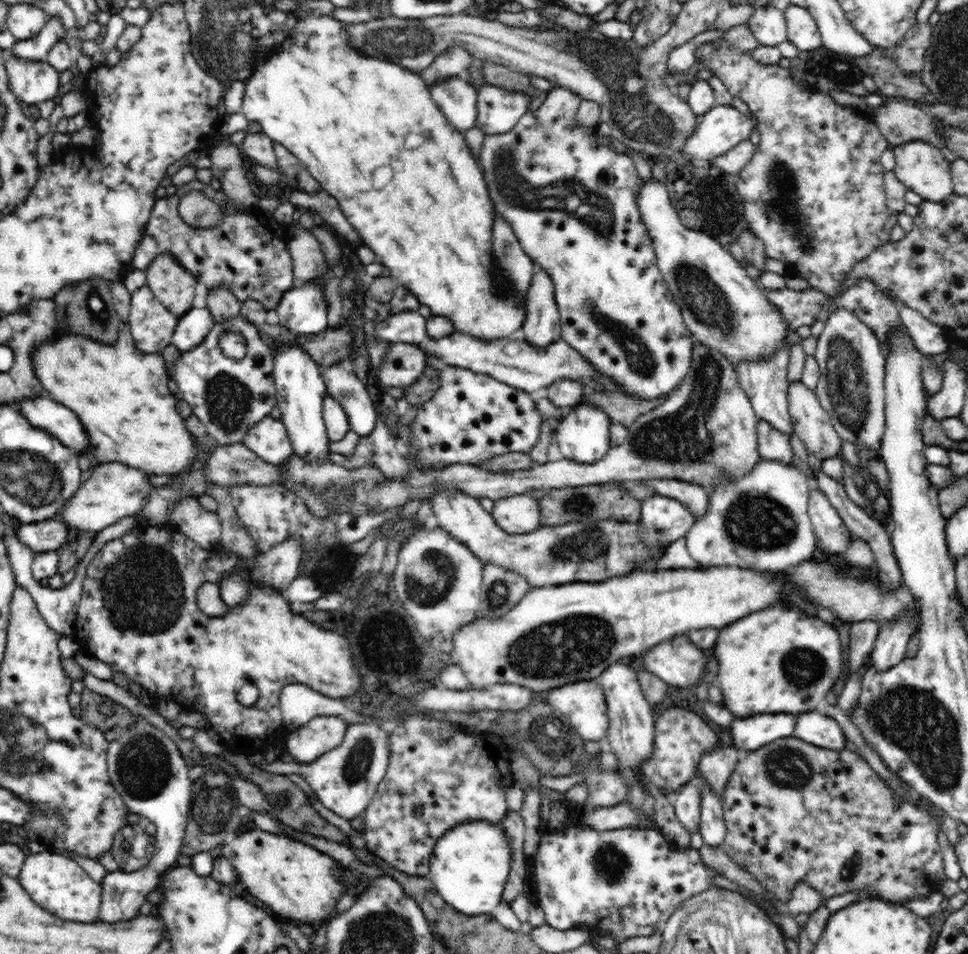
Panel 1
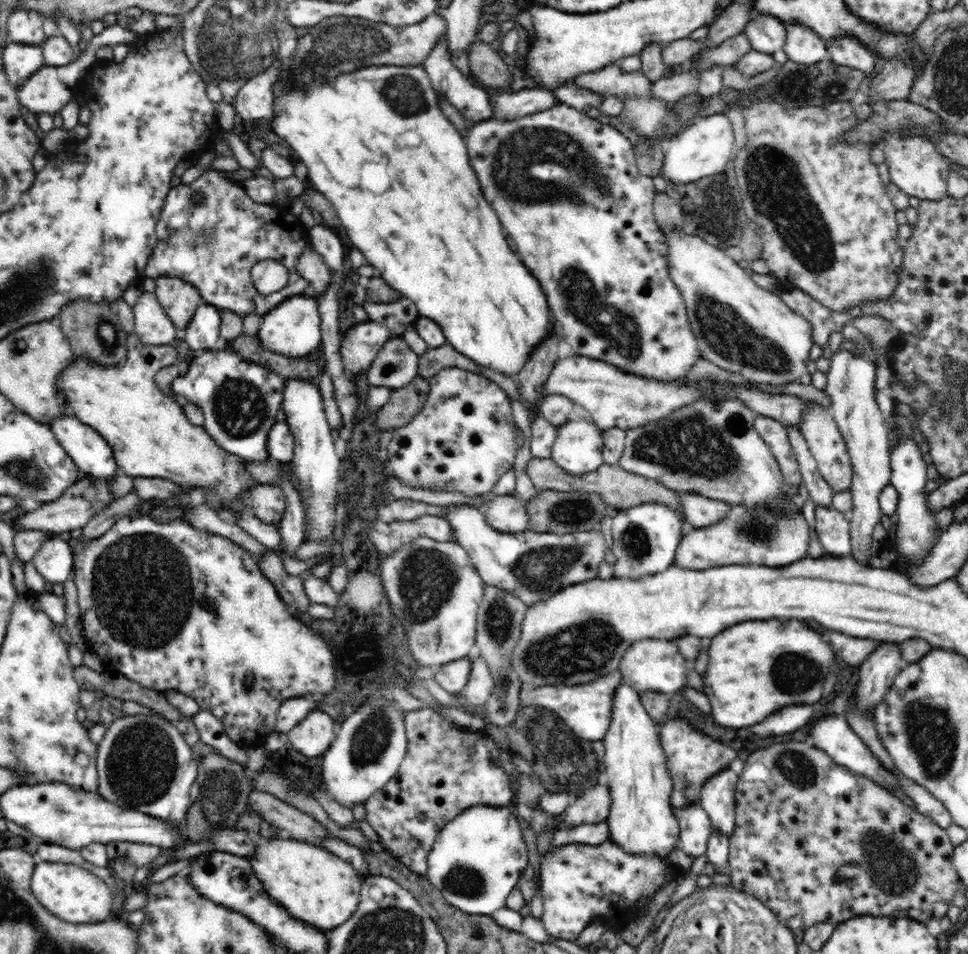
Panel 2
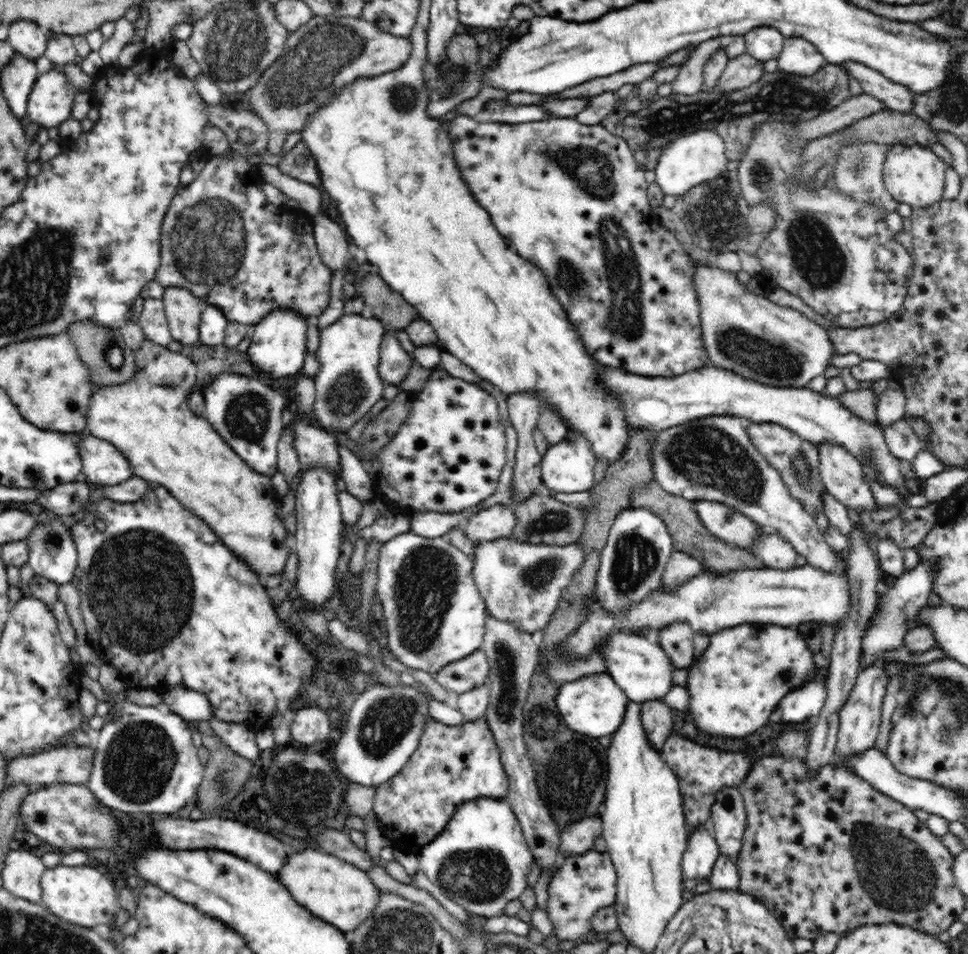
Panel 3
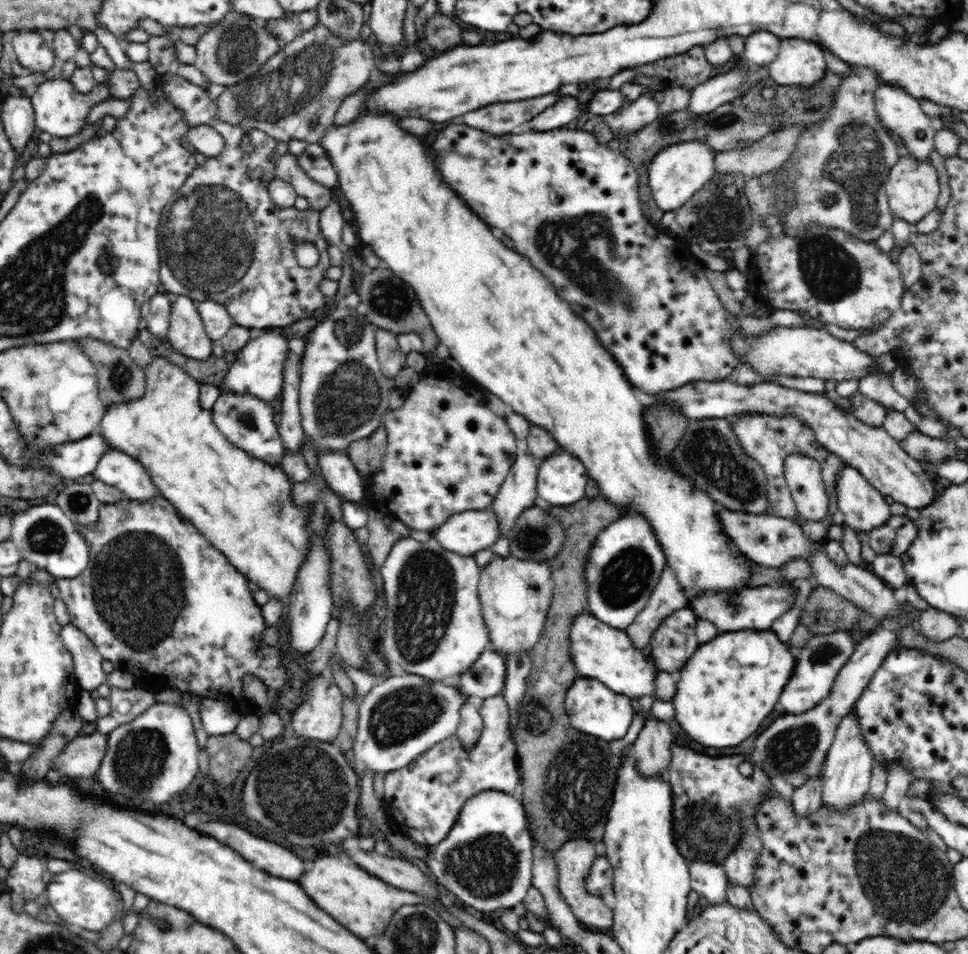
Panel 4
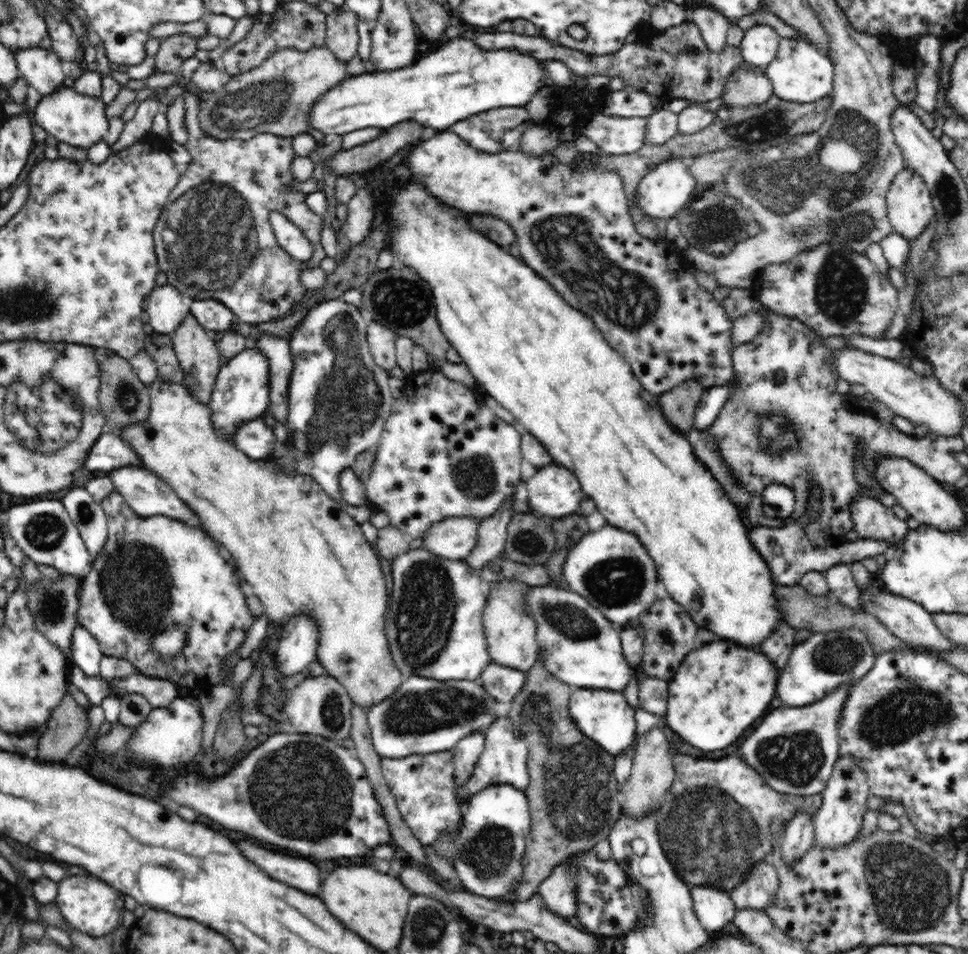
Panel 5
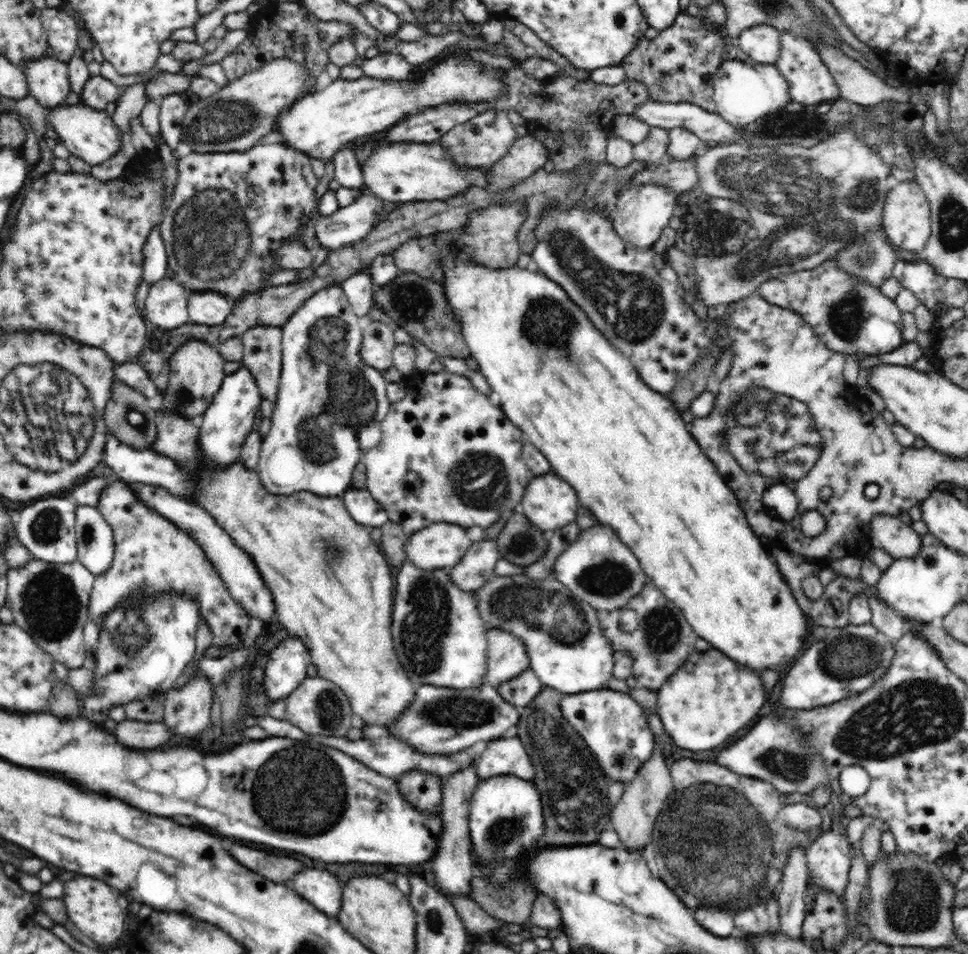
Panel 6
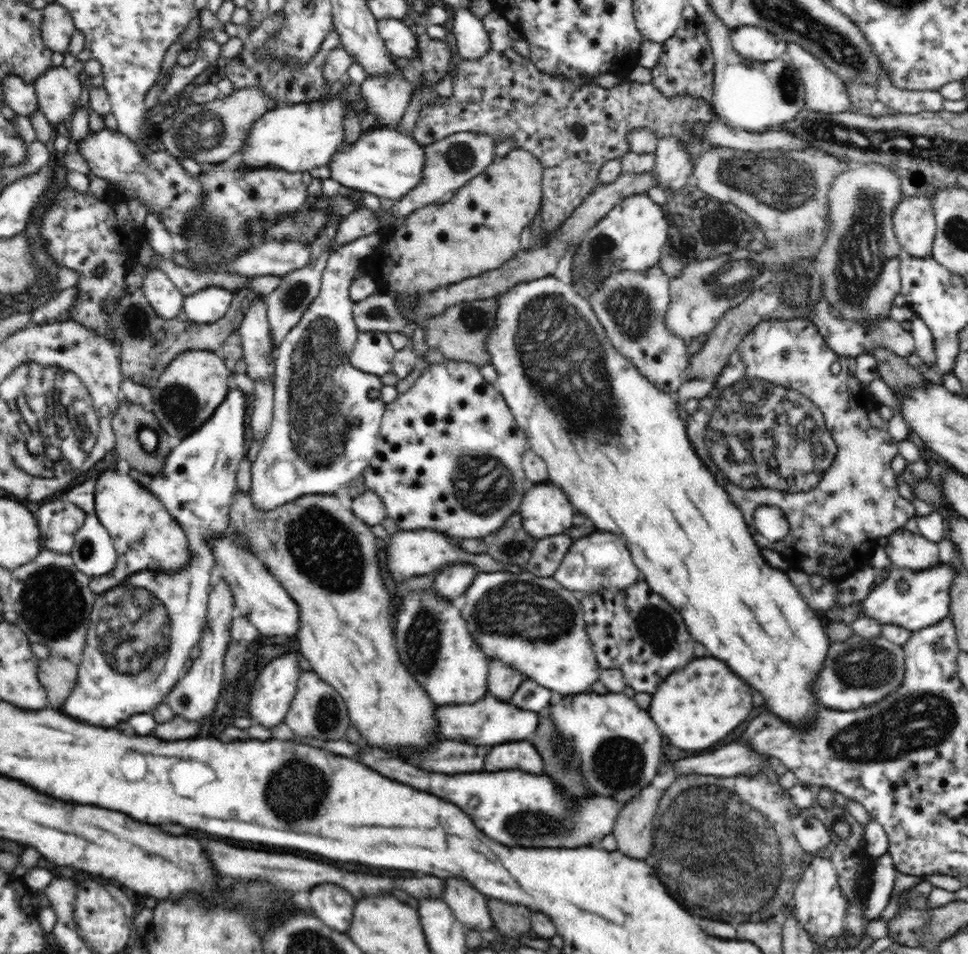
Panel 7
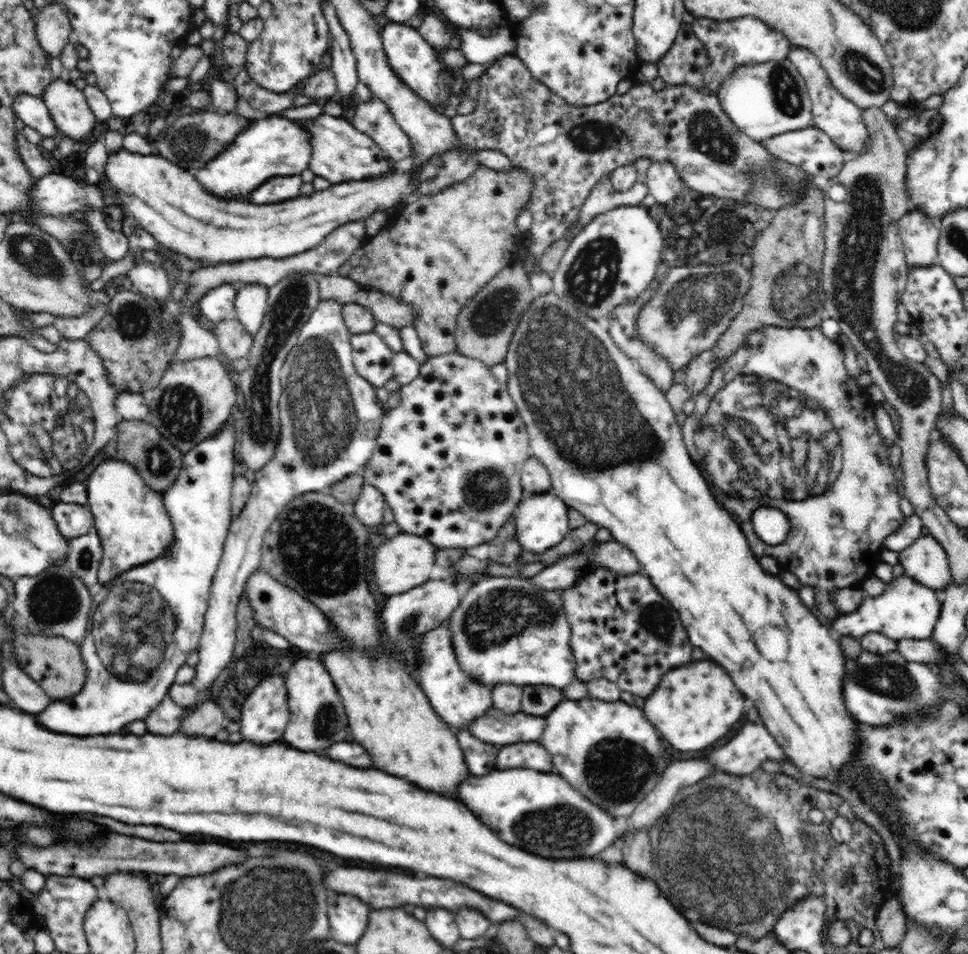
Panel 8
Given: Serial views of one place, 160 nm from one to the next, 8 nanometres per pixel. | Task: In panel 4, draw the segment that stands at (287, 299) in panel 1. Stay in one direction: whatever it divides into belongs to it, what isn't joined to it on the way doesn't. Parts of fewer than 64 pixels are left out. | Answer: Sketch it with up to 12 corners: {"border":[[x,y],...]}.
{"border":[[266,330],[230,363],[222,392],[273,401],[288,338]]}

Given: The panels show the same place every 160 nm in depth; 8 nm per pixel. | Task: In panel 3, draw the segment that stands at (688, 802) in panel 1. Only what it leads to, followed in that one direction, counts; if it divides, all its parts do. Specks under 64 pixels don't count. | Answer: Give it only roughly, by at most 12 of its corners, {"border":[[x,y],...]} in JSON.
{"border":[[710,827],[689,833],[683,877],[711,878],[719,846]]}

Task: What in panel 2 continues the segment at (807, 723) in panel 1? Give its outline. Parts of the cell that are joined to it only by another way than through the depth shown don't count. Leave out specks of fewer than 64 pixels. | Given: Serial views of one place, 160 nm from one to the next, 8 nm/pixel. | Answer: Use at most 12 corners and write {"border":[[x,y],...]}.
{"border":[[845,716],[815,722],[807,739],[834,763],[888,791],[897,778]]}

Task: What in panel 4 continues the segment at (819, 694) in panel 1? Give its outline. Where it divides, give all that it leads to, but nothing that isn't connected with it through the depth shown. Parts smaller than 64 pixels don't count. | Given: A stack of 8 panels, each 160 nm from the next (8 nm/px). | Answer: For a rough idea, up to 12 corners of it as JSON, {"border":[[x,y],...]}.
{"border":[[719,632],[678,671],[673,722],[738,746],[772,714],[795,650]]}

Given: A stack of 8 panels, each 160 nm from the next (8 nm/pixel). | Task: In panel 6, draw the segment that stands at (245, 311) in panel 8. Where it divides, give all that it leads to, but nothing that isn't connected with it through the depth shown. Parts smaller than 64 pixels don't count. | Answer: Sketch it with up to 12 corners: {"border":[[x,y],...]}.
{"border":[[254,326],[240,338],[242,365],[275,404],[281,328]]}

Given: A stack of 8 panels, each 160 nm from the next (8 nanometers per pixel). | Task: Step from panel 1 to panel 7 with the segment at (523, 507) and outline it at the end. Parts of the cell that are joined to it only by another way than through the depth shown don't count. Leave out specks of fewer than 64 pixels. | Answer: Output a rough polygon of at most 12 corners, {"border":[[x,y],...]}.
{"border":[[401,530],[386,570],[401,583],[460,561],[482,573],[508,570],[487,552],[464,551],[434,530]]}

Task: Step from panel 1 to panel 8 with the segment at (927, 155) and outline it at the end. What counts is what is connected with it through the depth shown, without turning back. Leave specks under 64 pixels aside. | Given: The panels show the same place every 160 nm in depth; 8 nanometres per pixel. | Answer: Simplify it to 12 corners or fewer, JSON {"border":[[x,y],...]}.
{"border":[[919,210],[896,222],[909,268],[937,262],[939,226]]}

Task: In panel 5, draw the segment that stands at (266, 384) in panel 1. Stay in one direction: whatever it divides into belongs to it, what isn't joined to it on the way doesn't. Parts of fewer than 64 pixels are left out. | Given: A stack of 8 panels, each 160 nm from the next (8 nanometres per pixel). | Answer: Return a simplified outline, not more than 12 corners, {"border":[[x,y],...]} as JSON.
{"border":[[263,416],[240,424],[232,438],[252,460],[269,459],[277,441]]}

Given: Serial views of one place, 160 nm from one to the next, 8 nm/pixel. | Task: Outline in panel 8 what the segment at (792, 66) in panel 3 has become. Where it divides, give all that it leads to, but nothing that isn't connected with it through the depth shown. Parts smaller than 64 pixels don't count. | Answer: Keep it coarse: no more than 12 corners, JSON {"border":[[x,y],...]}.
{"border":[[812,51],[788,59],[804,77],[812,126],[843,152],[865,152],[862,109],[829,81]]}

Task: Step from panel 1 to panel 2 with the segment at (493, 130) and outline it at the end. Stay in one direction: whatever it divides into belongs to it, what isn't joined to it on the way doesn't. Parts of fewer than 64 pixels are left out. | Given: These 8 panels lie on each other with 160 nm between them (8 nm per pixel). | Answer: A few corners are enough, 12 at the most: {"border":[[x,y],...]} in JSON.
{"border":[[533,85],[488,94],[492,118],[511,121],[559,102]]}

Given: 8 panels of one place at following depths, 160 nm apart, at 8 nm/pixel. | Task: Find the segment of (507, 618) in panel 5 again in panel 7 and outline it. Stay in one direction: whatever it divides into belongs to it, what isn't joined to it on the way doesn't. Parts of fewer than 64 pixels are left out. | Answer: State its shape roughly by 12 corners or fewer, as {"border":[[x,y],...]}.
{"border":[[499,658],[489,661],[487,689],[509,702],[525,679]]}

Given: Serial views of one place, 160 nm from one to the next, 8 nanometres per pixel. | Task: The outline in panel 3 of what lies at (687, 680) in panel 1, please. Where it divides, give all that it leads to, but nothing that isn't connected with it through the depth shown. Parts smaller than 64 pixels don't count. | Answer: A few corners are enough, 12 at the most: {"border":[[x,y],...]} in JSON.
{"border":[[614,633],[607,673],[637,703],[674,686],[672,661],[652,636]]}

